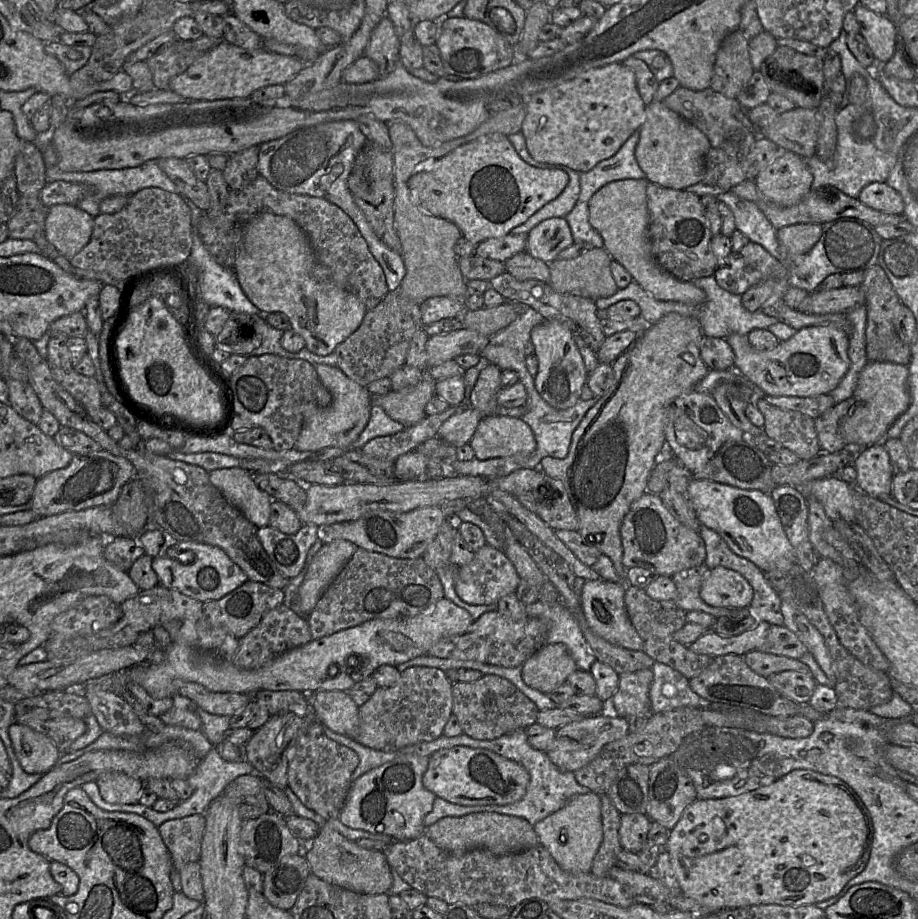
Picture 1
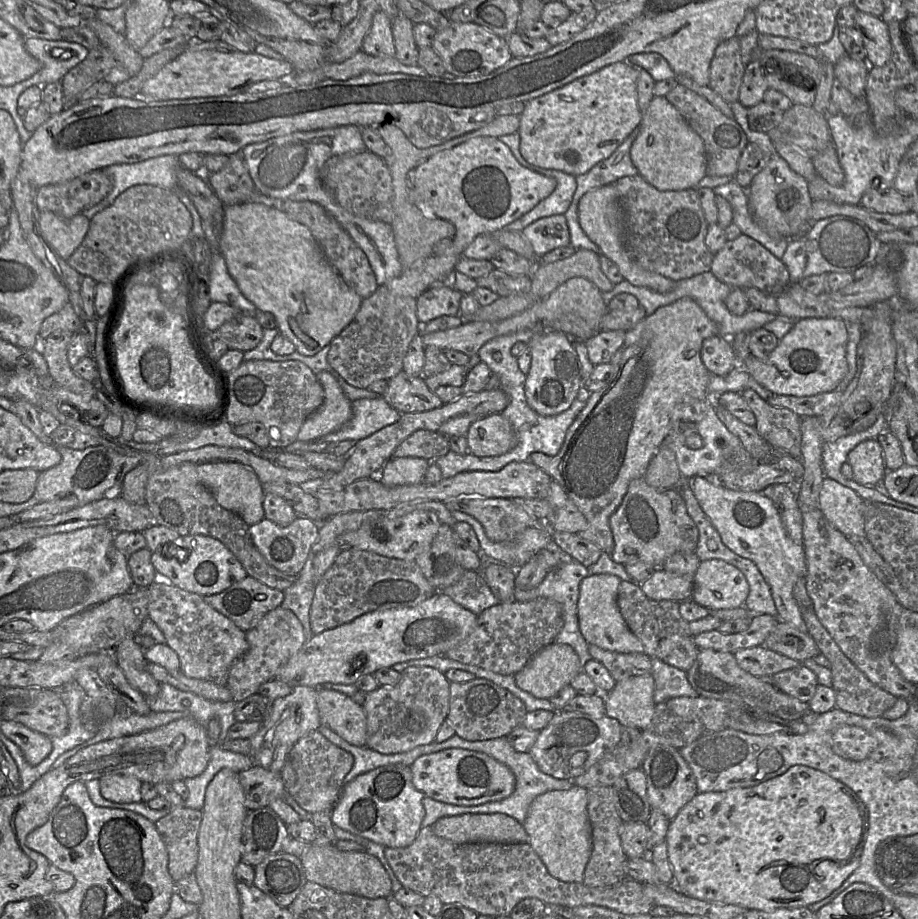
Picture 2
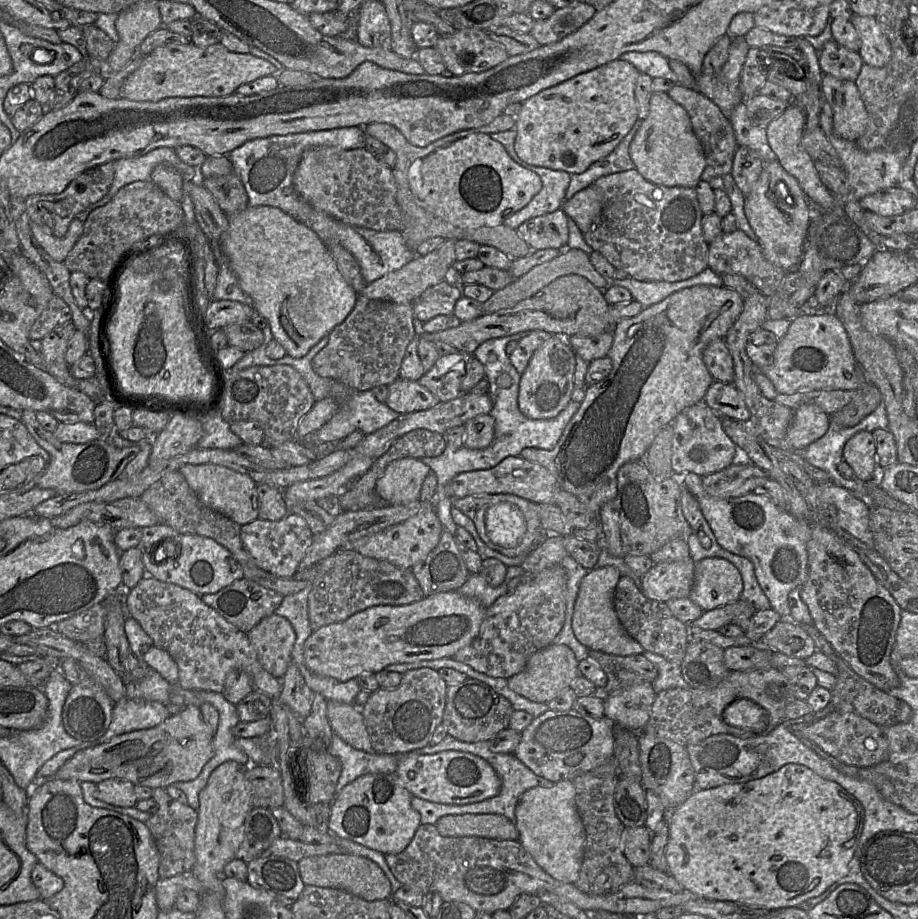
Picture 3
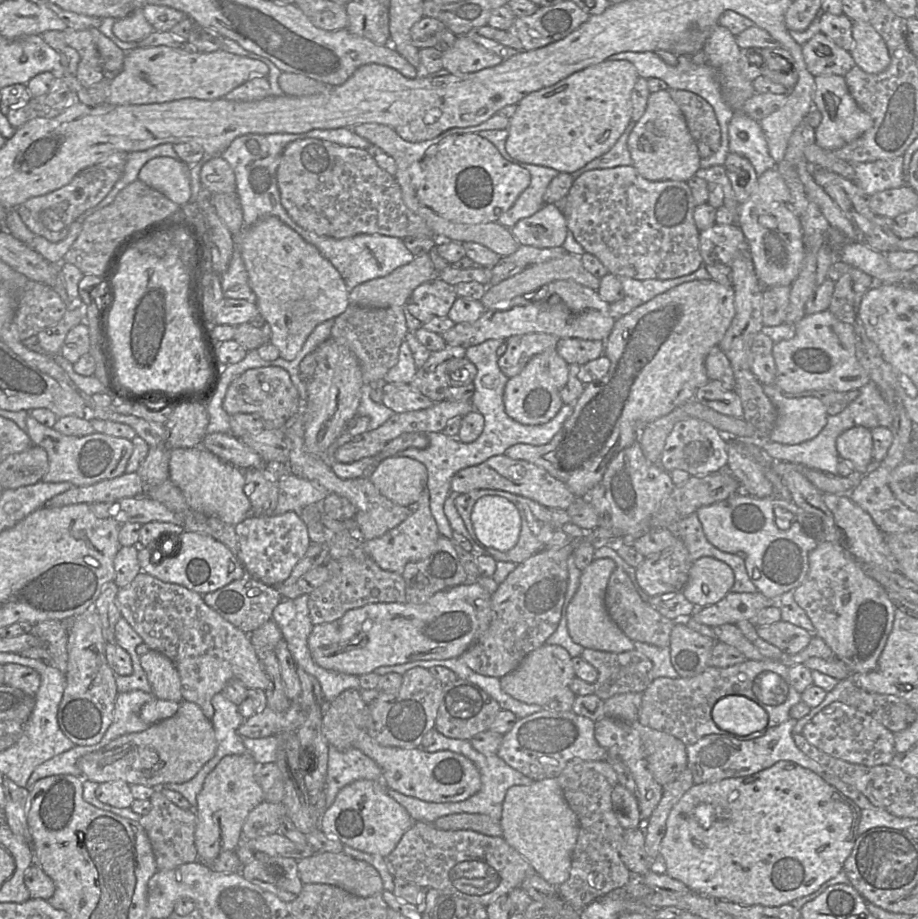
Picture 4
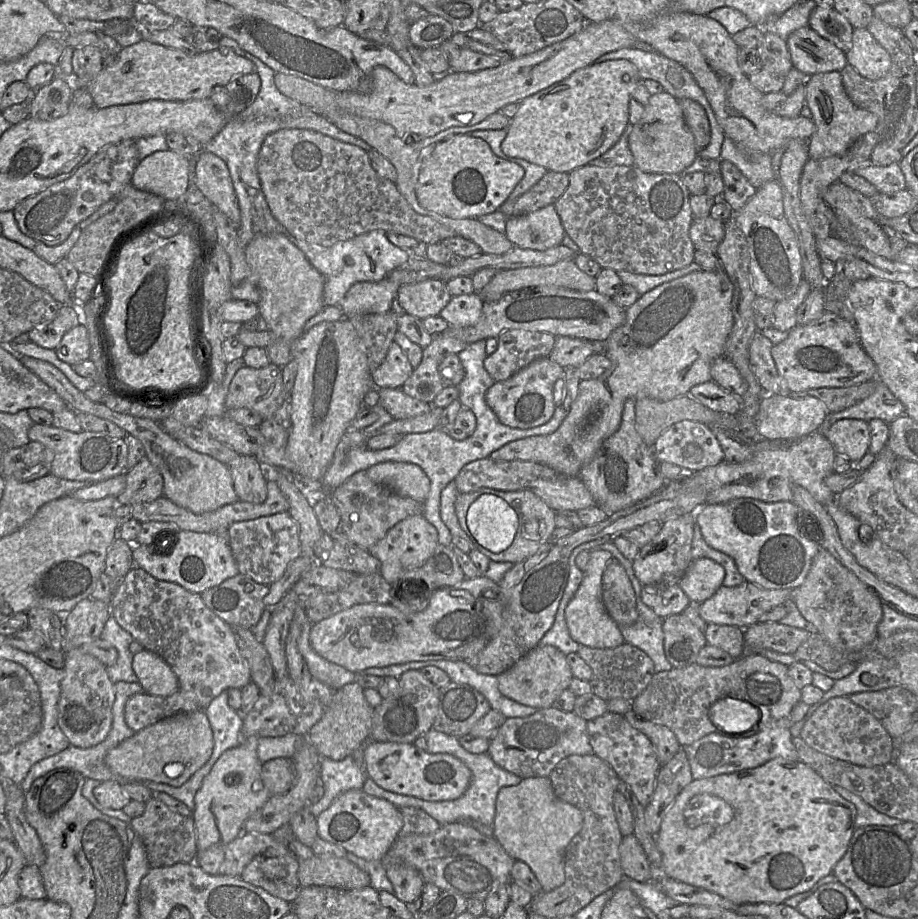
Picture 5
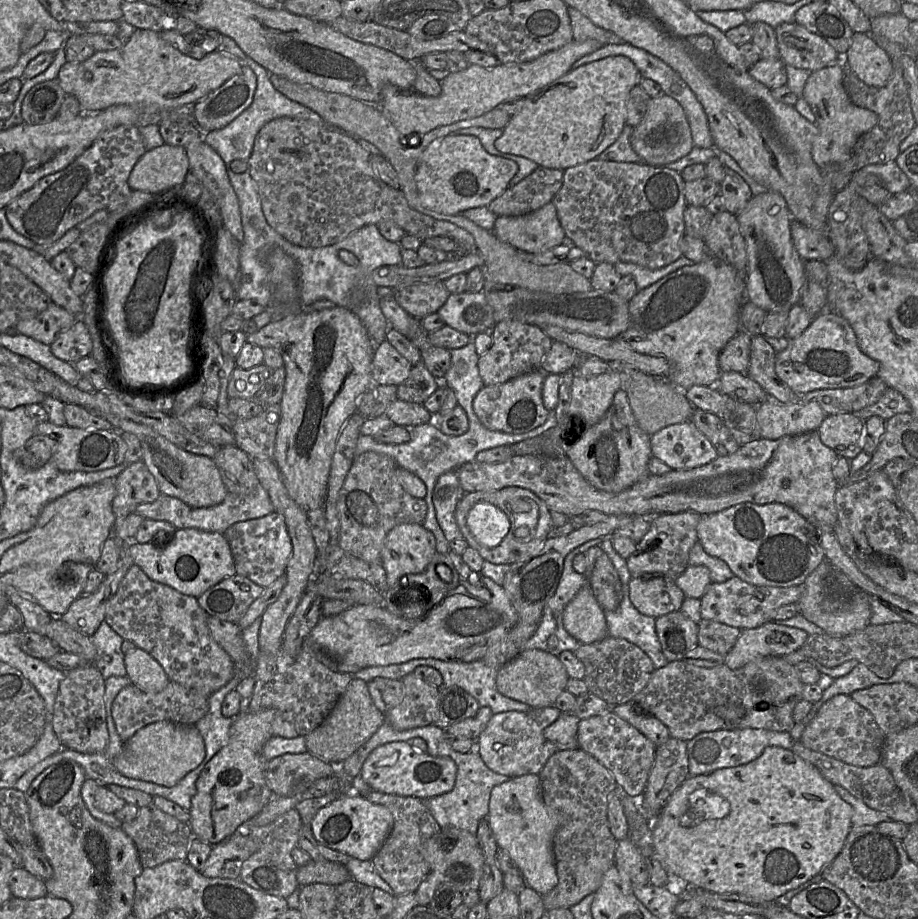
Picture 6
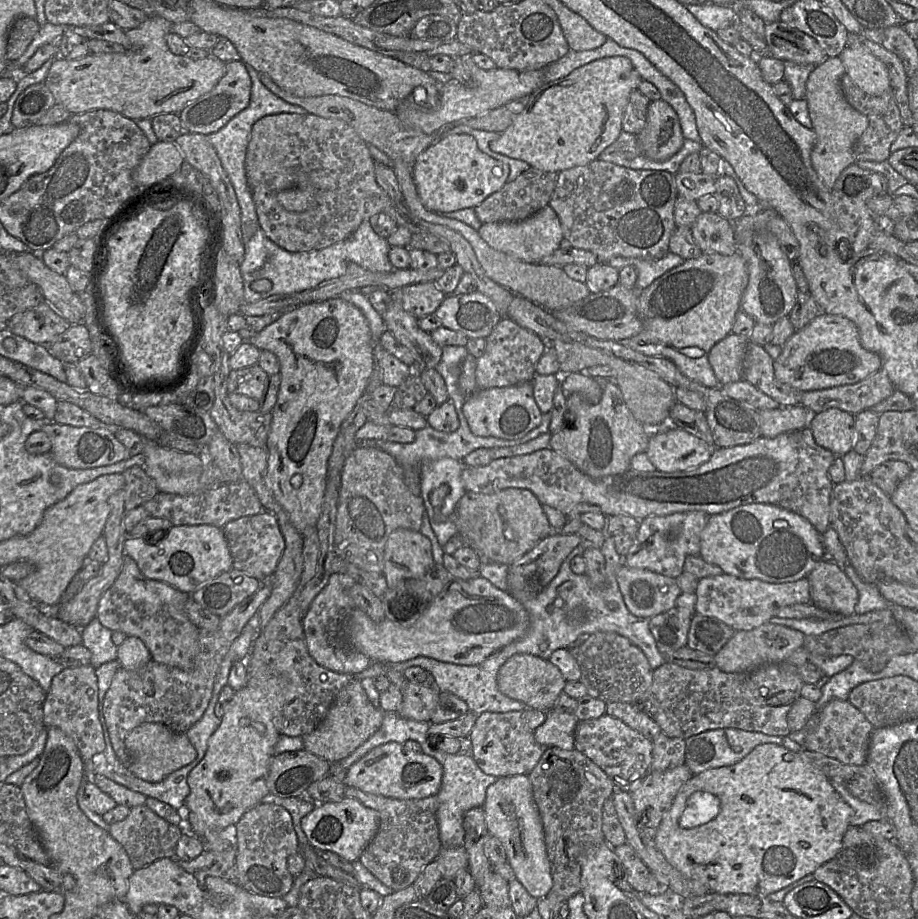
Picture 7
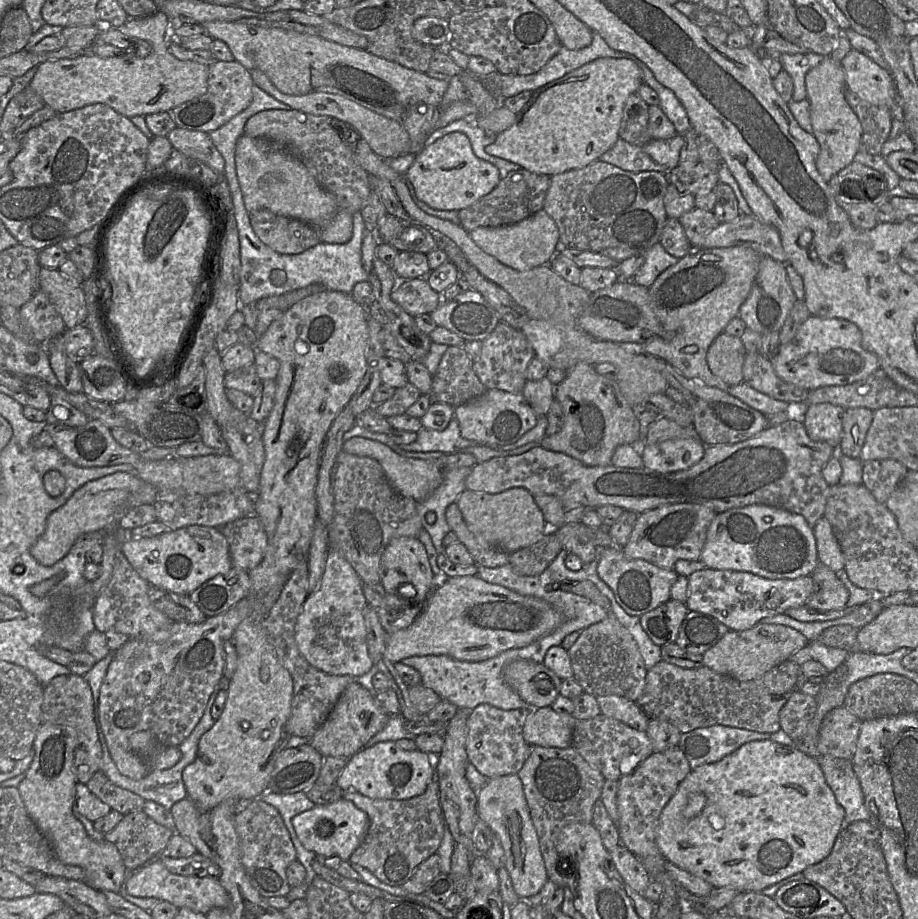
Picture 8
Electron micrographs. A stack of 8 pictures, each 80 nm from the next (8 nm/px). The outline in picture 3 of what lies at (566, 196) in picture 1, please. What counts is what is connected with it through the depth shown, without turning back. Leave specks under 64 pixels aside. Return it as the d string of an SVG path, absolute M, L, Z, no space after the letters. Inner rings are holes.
M517 163L538 174L542 180L542 188L525 207L504 219L503 225L513 229L531 218L561 209L571 181L571 174L568 172Z

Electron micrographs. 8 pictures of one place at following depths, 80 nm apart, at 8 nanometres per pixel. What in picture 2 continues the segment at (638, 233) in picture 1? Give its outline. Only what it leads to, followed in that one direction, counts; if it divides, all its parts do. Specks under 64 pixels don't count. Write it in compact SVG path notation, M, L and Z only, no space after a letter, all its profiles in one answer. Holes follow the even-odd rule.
M607 184L586 192L578 204L578 219L585 234L600 248L603 255L617 265L624 280L659 293L670 292L675 287L676 281L642 268L626 250L623 244L622 211L614 184Z

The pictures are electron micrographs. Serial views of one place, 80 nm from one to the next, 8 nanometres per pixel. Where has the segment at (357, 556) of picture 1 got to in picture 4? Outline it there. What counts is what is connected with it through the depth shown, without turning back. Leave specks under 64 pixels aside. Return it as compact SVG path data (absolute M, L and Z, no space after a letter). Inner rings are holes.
M370 557L328 559L325 563L330 576L310 593L308 607L313 625L333 622L347 611L372 603L405 603L405 581L401 574L381 569Z

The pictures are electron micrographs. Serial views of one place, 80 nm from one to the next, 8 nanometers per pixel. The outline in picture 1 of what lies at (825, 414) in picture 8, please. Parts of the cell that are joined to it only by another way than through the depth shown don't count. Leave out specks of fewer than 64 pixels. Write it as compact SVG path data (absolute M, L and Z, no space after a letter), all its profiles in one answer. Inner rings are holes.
M873 444L859 451L851 463L856 470L855 486L863 493L875 497L891 496L892 467L882 444Z

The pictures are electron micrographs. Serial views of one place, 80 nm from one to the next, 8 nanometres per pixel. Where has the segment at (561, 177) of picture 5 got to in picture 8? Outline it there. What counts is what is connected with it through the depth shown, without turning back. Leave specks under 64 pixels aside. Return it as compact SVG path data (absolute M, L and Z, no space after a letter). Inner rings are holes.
M523 168L511 171L498 185L473 205L458 211L458 224L470 232L480 227L500 227L518 223L543 208L551 176Z

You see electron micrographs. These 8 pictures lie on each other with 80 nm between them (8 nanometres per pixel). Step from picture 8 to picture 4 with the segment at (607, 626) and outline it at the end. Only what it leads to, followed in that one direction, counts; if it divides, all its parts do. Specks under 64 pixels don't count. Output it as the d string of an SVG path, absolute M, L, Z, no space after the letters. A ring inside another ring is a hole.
M584 648L581 658L597 670L594 694L603 701L616 694L643 693L653 681L653 663L636 649L613 653Z

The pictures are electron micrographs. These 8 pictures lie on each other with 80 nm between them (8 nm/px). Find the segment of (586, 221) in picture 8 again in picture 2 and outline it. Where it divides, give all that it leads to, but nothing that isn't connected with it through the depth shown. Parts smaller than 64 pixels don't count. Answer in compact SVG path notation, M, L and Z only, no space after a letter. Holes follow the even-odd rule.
M639 174L614 183L623 217L623 244L629 255L644 269L674 281L711 270L713 254L705 244L708 223L694 188L660 191Z

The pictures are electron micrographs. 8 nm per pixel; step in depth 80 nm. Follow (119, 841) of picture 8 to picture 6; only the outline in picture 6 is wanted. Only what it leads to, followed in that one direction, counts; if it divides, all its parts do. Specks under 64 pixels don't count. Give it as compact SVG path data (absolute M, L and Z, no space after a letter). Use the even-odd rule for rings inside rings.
M153 803L139 808L135 819L121 824L121 830L134 842L144 868L155 867L170 860L186 860L188 847L193 837L189 823L159 810Z

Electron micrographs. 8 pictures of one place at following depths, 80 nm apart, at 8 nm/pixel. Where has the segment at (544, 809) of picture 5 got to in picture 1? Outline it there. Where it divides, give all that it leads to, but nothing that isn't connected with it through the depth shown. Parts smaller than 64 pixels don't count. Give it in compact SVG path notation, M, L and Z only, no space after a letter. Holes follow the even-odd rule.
M593 792L576 795L561 809L537 822L533 828L539 845L551 854L563 870L573 873L590 872L593 858L603 839L600 796Z

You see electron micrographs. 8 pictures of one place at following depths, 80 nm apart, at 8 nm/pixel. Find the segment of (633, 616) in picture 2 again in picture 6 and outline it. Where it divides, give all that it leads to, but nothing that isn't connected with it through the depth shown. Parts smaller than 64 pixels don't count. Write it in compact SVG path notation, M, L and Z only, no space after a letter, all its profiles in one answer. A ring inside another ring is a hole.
M607 554L597 558L587 583L604 610L614 611L618 608L621 602L621 580Z

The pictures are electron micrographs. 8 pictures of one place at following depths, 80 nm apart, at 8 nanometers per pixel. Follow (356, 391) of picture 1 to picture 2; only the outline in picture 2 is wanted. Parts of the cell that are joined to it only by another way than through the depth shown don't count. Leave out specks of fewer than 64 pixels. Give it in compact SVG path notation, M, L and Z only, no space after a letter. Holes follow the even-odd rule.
M327 371L316 375L324 389L324 401L303 422L297 436L300 441L316 440L338 430L352 414L352 401L344 394L338 376Z

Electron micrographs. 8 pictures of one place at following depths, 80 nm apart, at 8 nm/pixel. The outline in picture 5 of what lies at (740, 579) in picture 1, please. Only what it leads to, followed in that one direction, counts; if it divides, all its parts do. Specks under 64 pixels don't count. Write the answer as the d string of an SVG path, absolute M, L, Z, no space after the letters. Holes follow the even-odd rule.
M708 558L693 560L679 581L681 590L692 602L702 603L723 586L724 568Z

